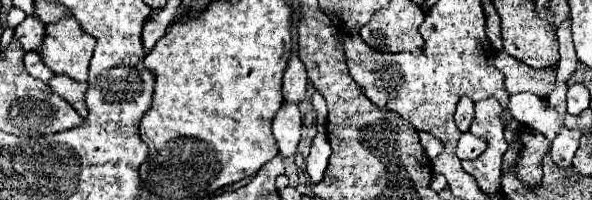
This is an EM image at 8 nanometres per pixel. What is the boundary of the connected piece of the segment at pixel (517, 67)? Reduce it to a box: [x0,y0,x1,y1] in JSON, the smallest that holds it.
[494,50,556,98]

